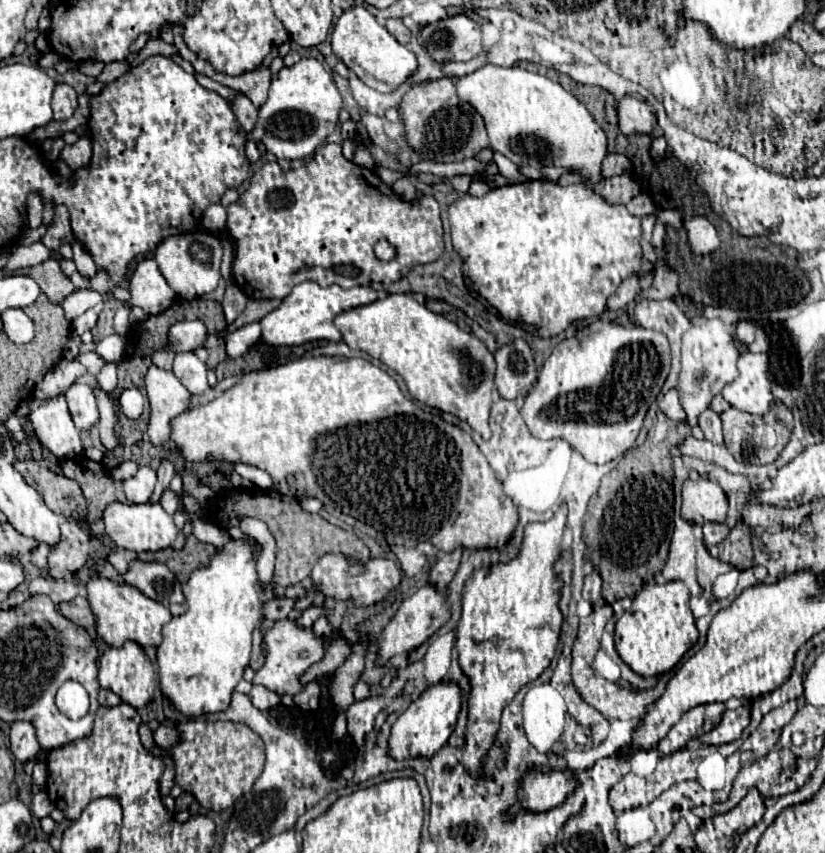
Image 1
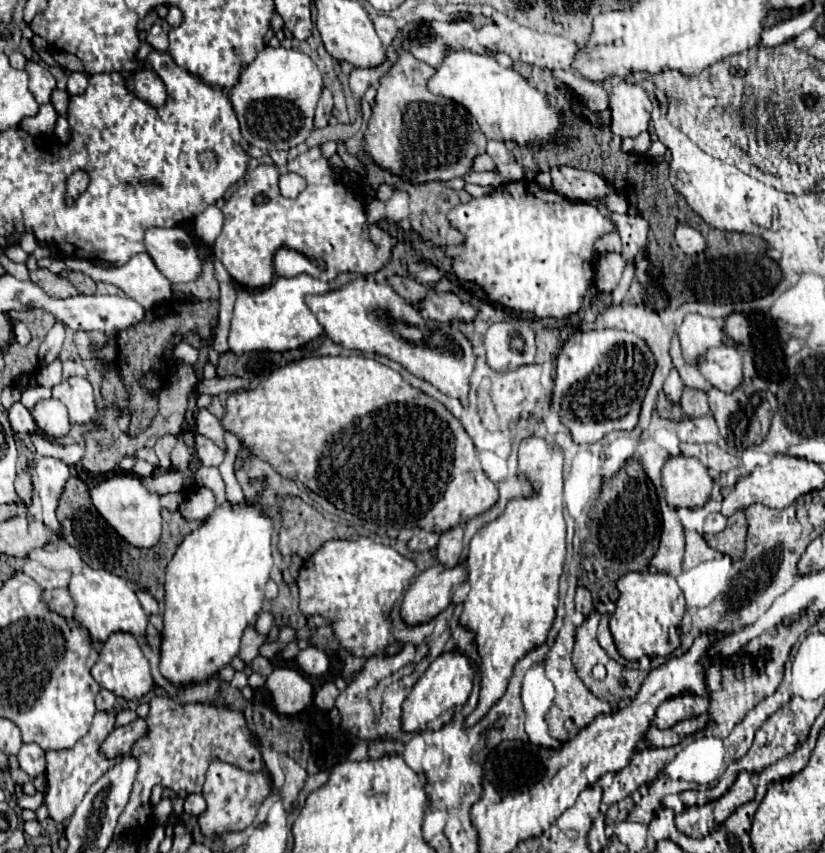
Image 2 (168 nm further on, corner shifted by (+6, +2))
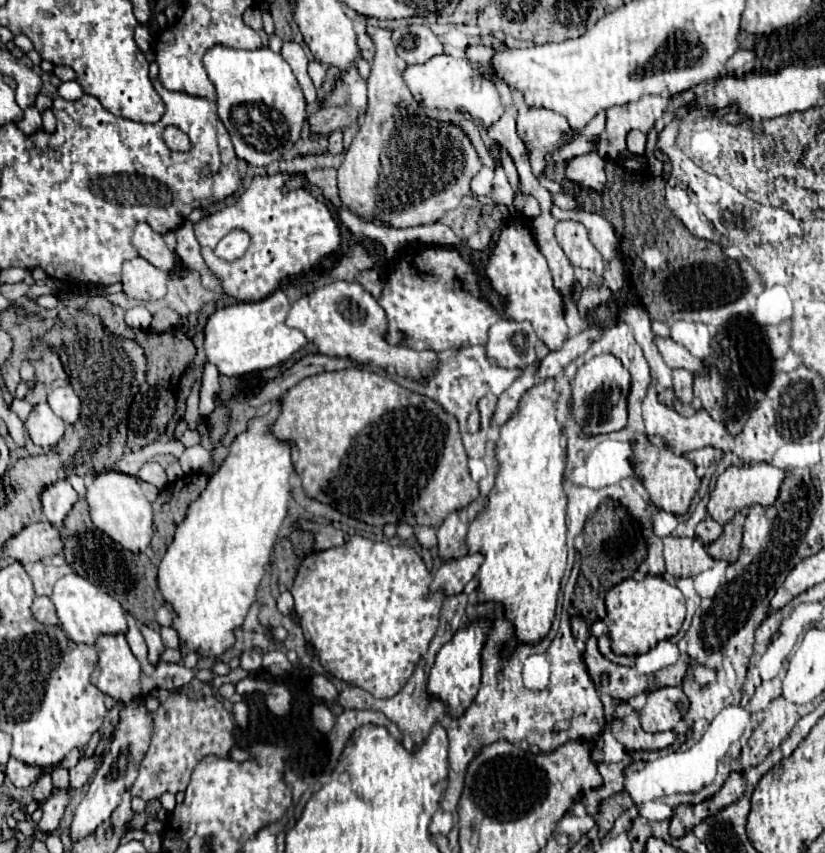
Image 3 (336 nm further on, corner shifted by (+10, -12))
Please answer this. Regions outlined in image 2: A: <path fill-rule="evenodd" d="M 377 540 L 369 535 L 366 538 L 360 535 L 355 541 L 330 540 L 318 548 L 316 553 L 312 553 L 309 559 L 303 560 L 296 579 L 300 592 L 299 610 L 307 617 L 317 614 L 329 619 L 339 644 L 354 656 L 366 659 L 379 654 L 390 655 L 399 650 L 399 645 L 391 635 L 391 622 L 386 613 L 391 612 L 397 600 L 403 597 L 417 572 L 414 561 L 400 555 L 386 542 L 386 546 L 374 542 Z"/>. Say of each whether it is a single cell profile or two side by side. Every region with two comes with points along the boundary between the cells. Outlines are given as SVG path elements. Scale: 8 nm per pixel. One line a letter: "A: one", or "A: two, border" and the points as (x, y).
A: one

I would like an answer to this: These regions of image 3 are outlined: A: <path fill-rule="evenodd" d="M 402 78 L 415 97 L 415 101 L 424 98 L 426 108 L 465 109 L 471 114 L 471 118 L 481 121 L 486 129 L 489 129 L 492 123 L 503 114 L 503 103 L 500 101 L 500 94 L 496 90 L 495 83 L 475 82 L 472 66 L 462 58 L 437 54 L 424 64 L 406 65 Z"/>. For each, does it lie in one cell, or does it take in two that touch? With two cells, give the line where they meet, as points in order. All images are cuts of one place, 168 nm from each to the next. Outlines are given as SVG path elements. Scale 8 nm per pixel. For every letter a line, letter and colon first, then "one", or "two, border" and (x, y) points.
A: one

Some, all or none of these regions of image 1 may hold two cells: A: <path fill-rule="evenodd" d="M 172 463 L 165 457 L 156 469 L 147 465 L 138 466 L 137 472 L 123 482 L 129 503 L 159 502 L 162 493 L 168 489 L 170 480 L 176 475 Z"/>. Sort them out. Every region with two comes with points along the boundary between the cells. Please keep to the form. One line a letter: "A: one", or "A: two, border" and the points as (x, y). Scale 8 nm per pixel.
A: two, border (155, 469), (156, 480), (149, 501)

